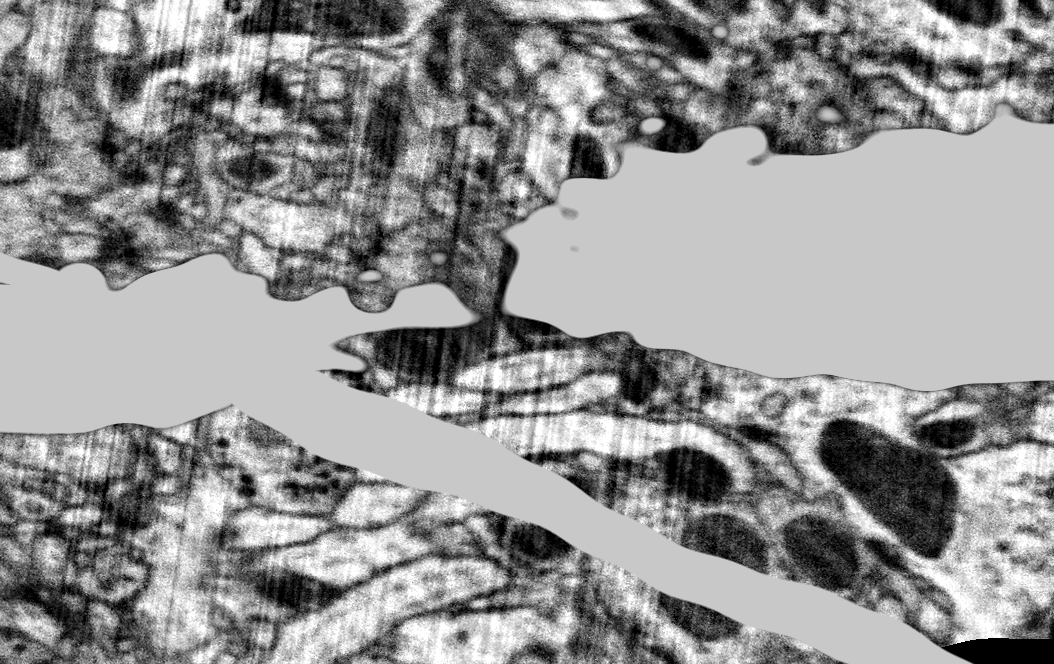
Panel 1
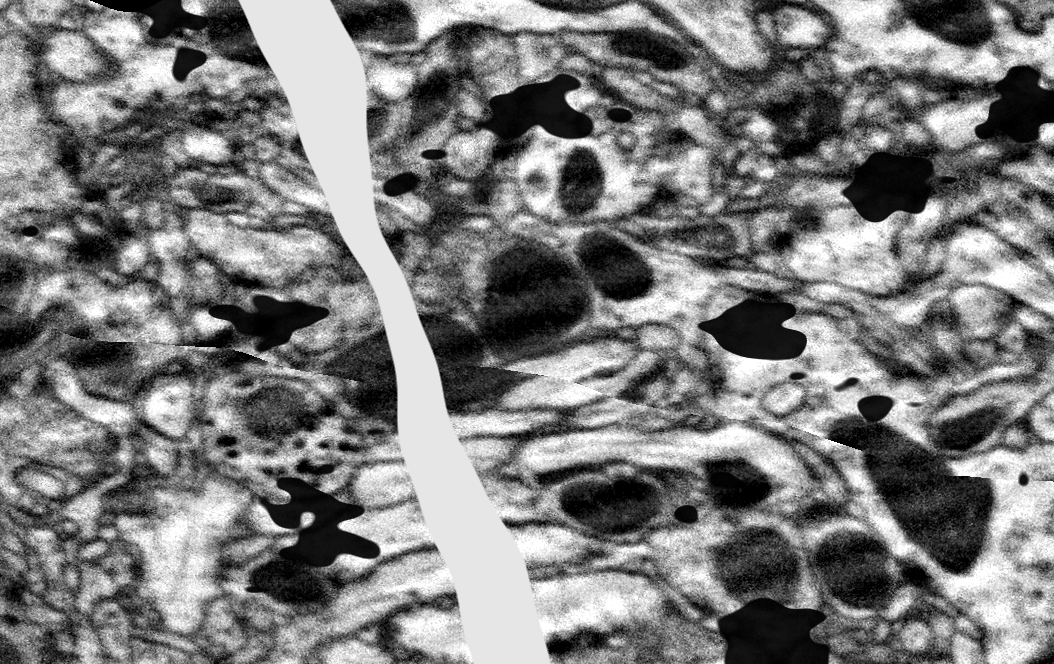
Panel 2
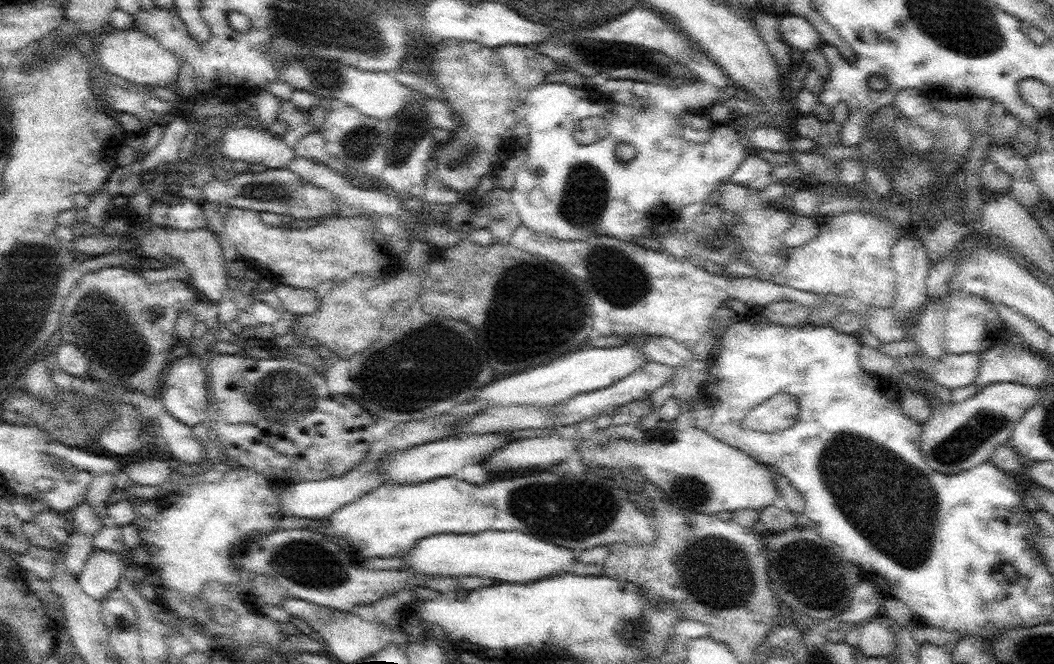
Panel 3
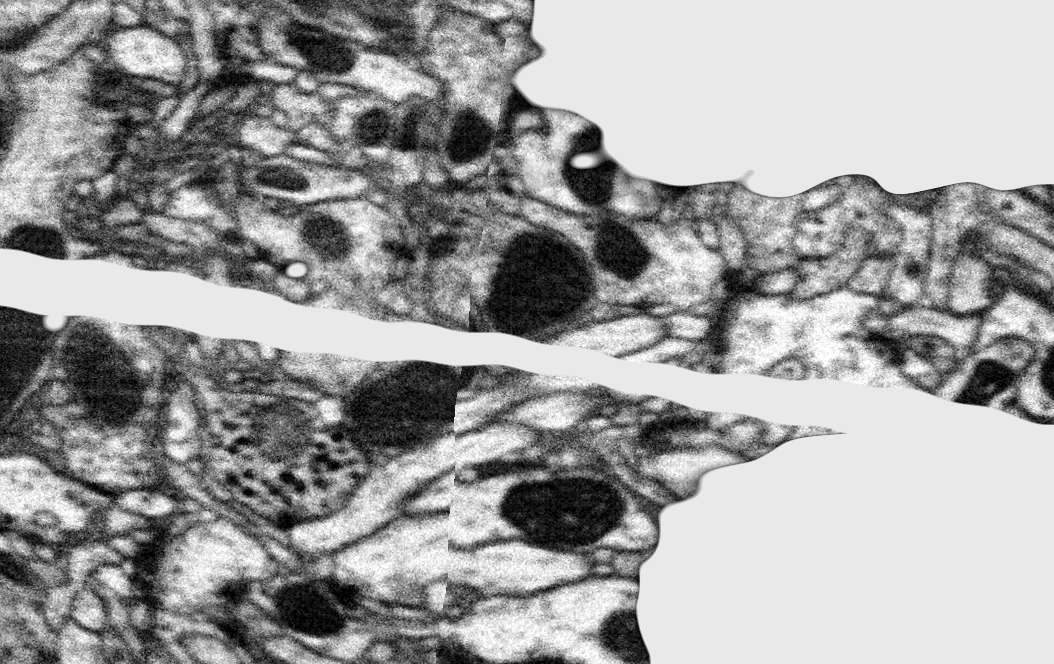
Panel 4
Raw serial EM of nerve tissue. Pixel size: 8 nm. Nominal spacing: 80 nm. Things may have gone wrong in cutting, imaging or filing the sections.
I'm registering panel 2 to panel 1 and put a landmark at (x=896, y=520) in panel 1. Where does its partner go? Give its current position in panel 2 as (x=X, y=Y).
(x=930, y=536)

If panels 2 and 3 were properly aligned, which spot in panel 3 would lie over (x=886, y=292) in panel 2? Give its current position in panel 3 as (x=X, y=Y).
(x=884, y=304)

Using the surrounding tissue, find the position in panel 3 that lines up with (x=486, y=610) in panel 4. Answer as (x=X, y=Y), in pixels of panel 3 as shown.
(x=489, y=597)

